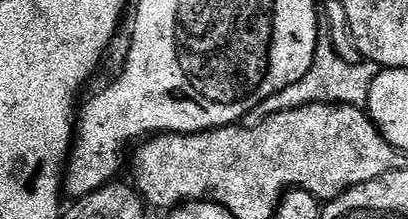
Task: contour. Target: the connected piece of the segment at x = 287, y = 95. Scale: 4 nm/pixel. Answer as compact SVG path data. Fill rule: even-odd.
M327 16L320 17L319 39L309 72L305 72L305 76L301 76L301 80L297 80L297 84L289 84L289 88L269 96L269 100L257 104L257 108L250 110L241 119L242 125L252 130L257 128L257 124L261 124L269 116L280 114L286 110L296 110L302 106L317 104L318 102L338 102L344 106L366 107L369 92L373 88L373 80L378 76L381 67L376 62L358 61L346 62L339 55L339 50L335 47L334 40L331 39L331 22L327 19Z

